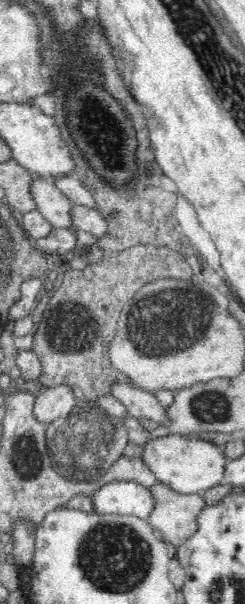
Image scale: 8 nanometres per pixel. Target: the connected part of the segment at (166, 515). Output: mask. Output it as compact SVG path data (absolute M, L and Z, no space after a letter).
M155 483L147 488L154 499L147 521L159 529L165 542L178 548L195 533L195 517L207 504L201 494L183 495L165 484Z

